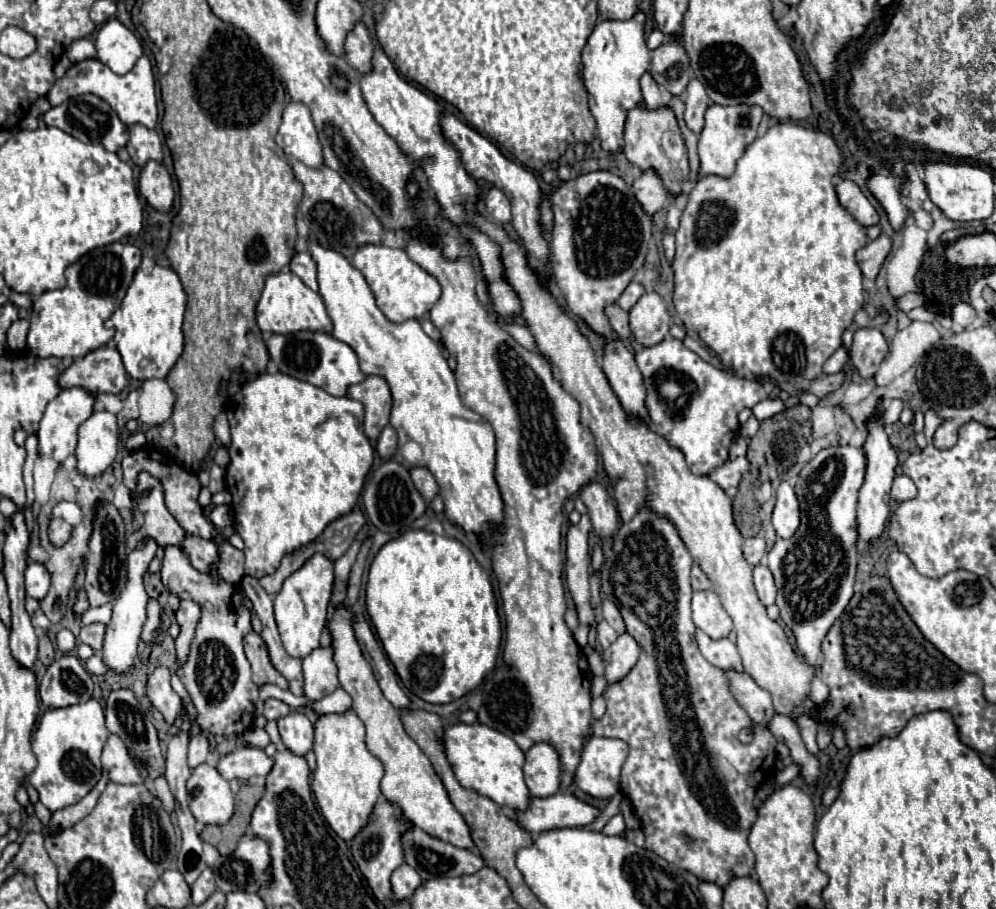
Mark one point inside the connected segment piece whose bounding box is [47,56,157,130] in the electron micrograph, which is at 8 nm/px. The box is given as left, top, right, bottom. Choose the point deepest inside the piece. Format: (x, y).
(132, 96)

